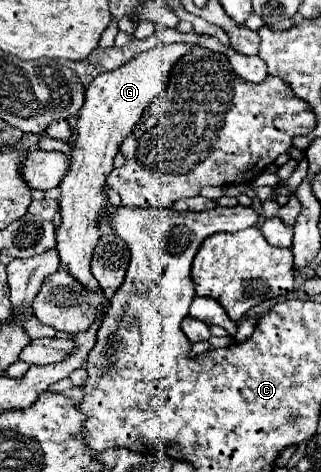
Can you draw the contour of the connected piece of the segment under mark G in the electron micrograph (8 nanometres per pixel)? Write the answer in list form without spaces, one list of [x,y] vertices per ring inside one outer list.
[[[166,44],[158,46],[154,50],[138,54],[128,64],[104,72],[96,76],[90,86],[86,88],[86,100],[78,112],[78,124],[72,128],[72,142],[60,142],[50,136],[42,136],[40,148],[52,150],[52,152],[64,152],[70,158],[70,168],[64,176],[64,180],[58,184],[60,188],[60,216],[62,224],[56,230],[58,238],[58,254],[60,264],[68,272],[72,272],[74,278],[78,278],[84,288],[98,292],[100,286],[96,284],[96,278],[90,272],[90,260],[92,250],[100,238],[98,224],[100,218],[108,212],[108,196],[106,196],[106,176],[114,170],[112,160],[118,154],[118,148],[126,136],[132,134],[132,128],[140,122],[140,116],[144,108],[162,94],[164,82],[172,70],[172,66],[178,62],[180,56],[190,52],[190,44]]]

